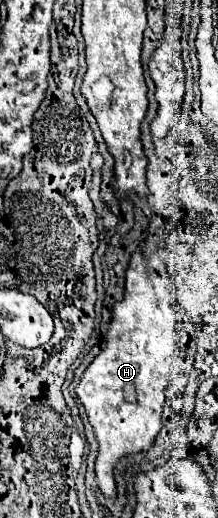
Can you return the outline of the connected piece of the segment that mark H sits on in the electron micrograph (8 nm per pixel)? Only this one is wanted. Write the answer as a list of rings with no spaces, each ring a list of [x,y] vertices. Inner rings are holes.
[[[137,251],[127,269],[125,297],[113,307],[113,321],[109,323],[105,347],[87,367],[75,389],[99,441],[95,483],[103,497],[111,501],[117,499],[115,465],[123,457],[151,449],[161,431],[165,387],[169,383],[171,363],[179,355],[177,339],[175,295],[169,293],[163,303],[157,303],[153,285],[147,281],[143,251]]]

